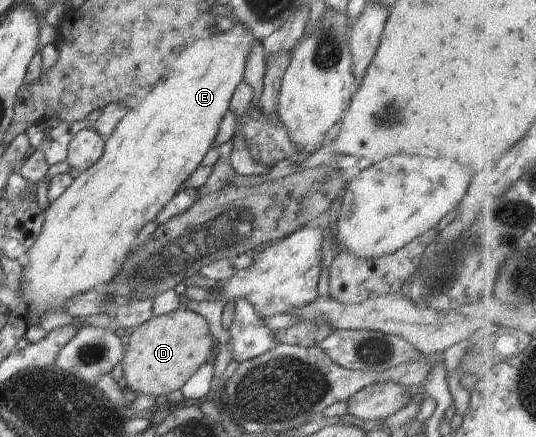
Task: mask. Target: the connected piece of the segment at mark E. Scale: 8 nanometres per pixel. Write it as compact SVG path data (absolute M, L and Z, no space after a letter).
M236 20L228 32L218 32L206 40L190 42L170 66L168 76L154 86L138 108L127 111L116 125L114 132L105 140L100 160L74 179L62 196L50 202L40 234L26 250L25 259L21 262L20 300L26 304L24 318L28 328L40 326L40 316L44 316L44 312L54 308L64 310L66 302L76 294L108 284L120 274L122 264L132 254L138 232L147 223L156 220L158 212L182 189L188 176L200 166L211 149L222 117L229 110L232 94L243 80L248 54L258 42L252 38L252 32Z

